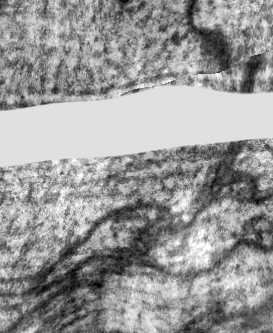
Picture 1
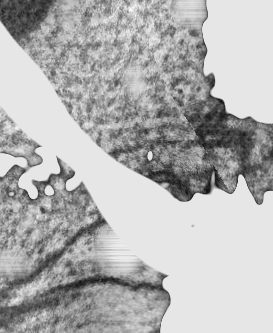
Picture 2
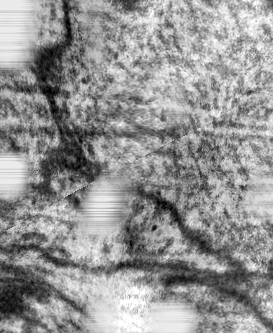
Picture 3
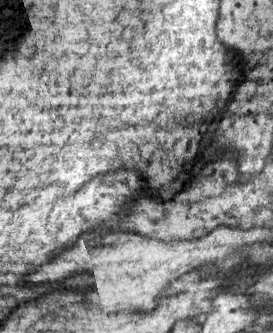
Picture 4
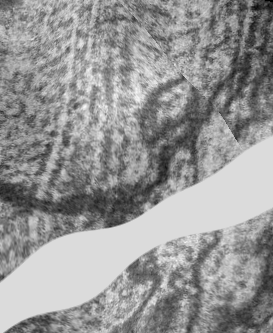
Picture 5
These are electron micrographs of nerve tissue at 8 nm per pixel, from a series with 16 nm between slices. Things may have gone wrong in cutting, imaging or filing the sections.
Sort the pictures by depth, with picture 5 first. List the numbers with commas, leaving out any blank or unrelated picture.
5, 1, 4, 3, 2

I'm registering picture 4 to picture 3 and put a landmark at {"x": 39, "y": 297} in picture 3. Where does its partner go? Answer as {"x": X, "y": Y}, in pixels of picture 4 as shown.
{"x": 208, "y": 275}

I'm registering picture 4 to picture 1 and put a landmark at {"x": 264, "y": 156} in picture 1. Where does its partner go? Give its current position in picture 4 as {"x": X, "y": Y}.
{"x": 246, "y": 124}

